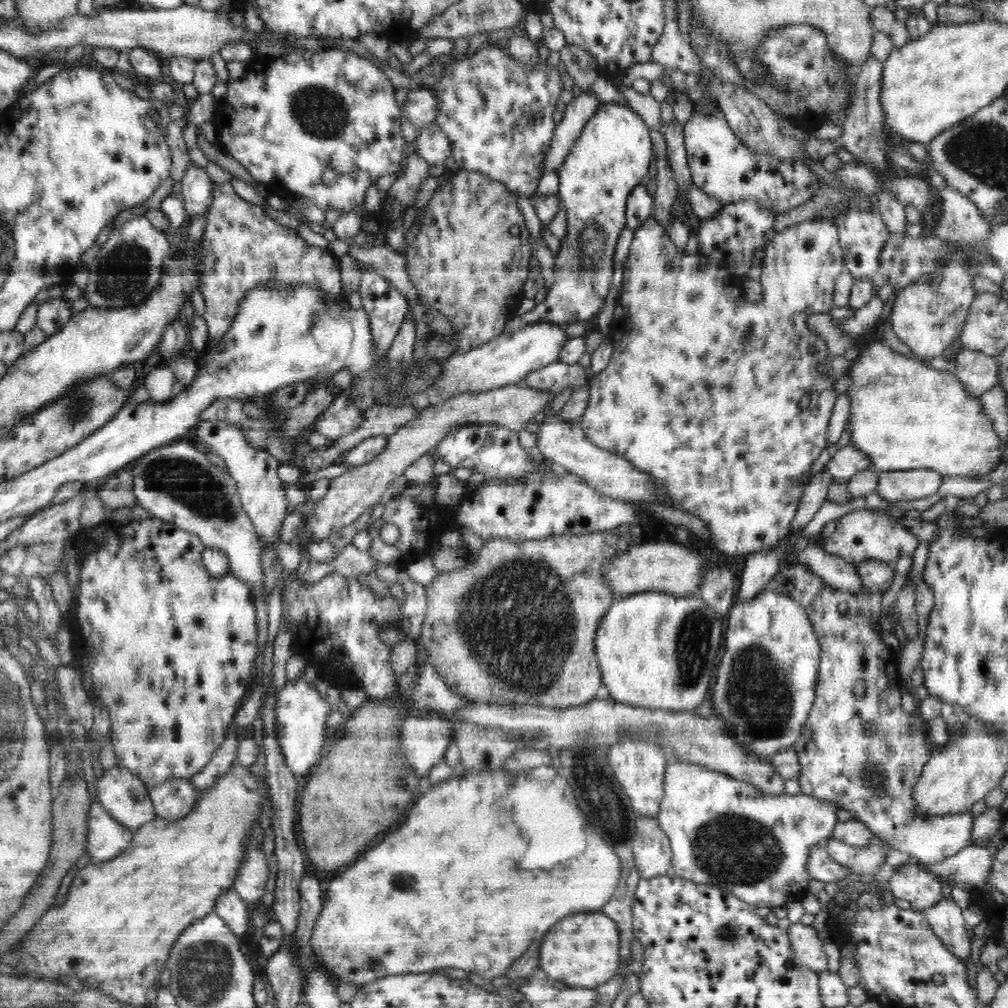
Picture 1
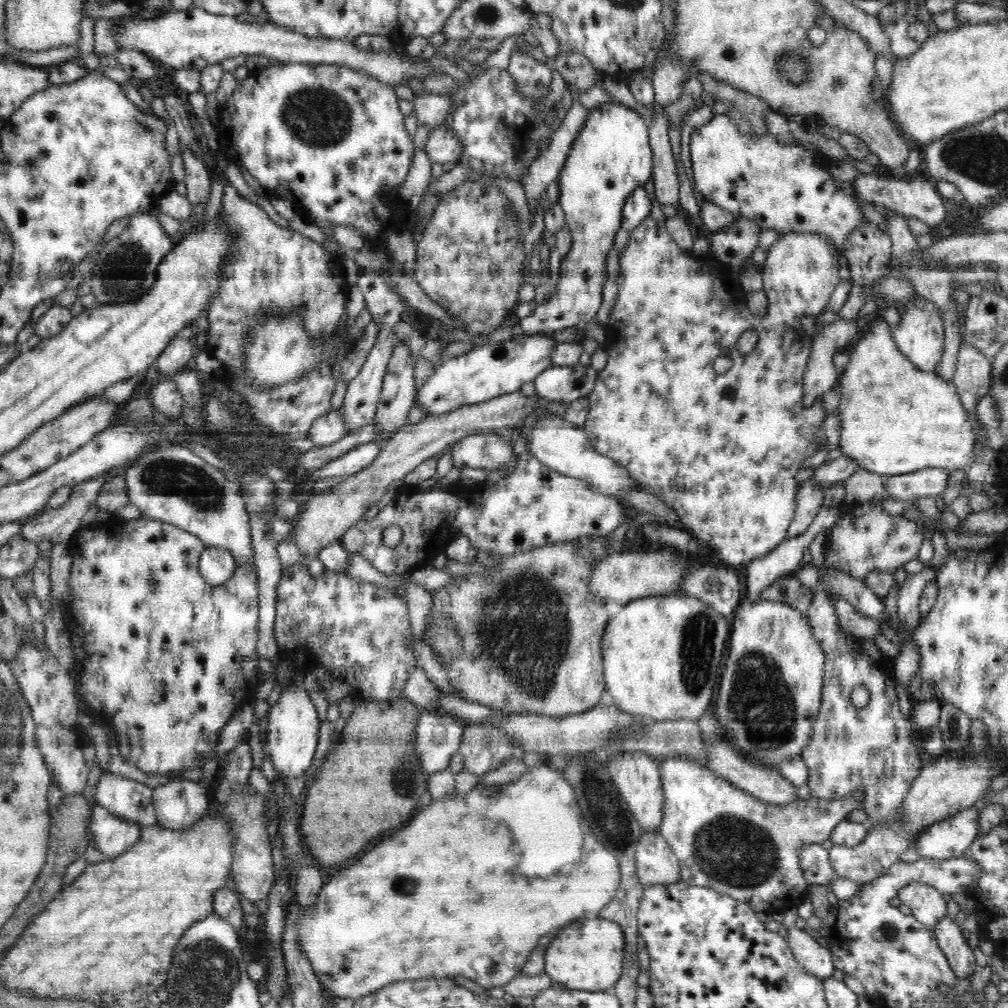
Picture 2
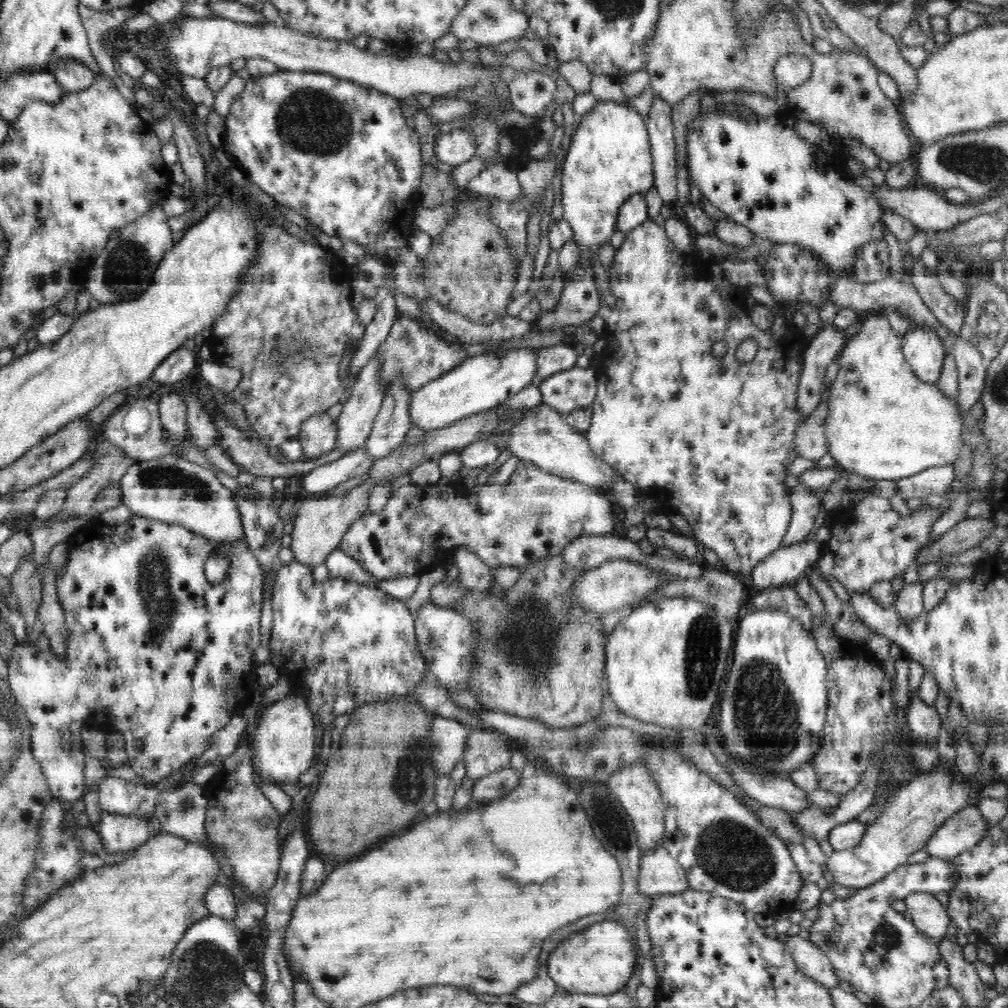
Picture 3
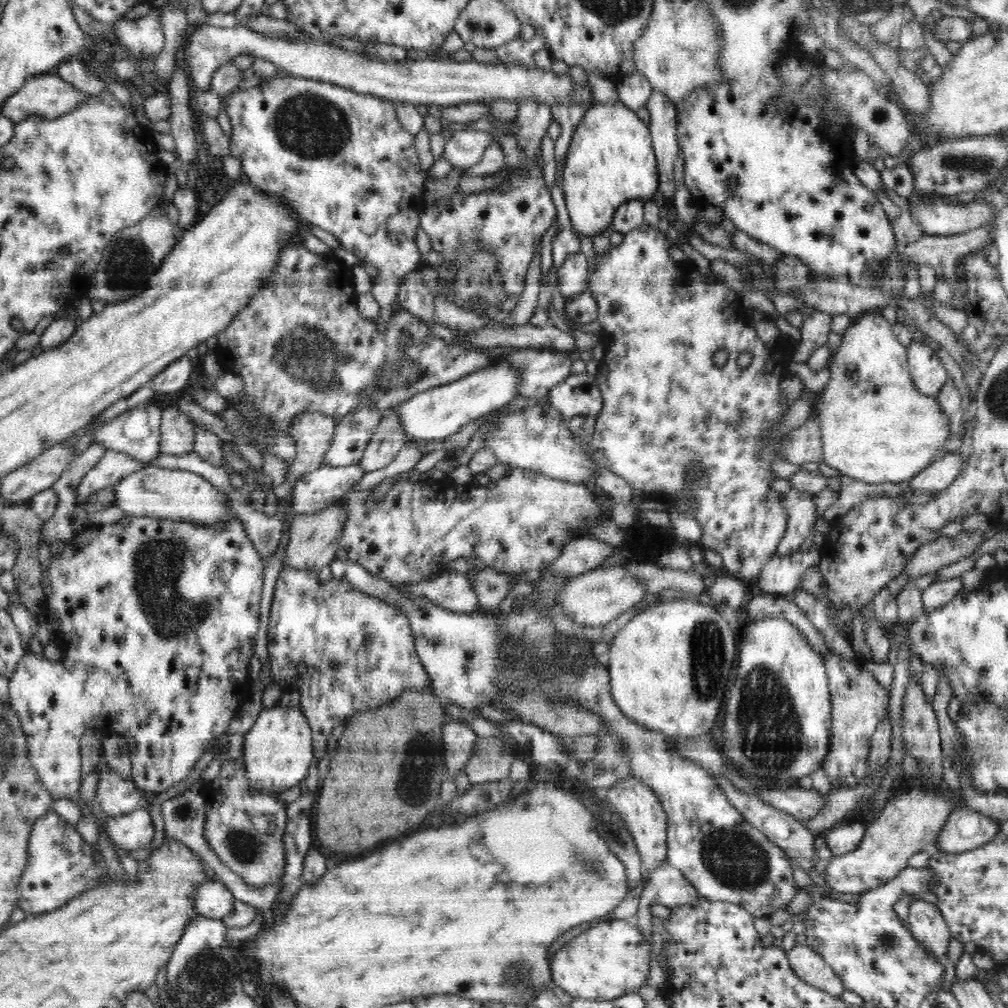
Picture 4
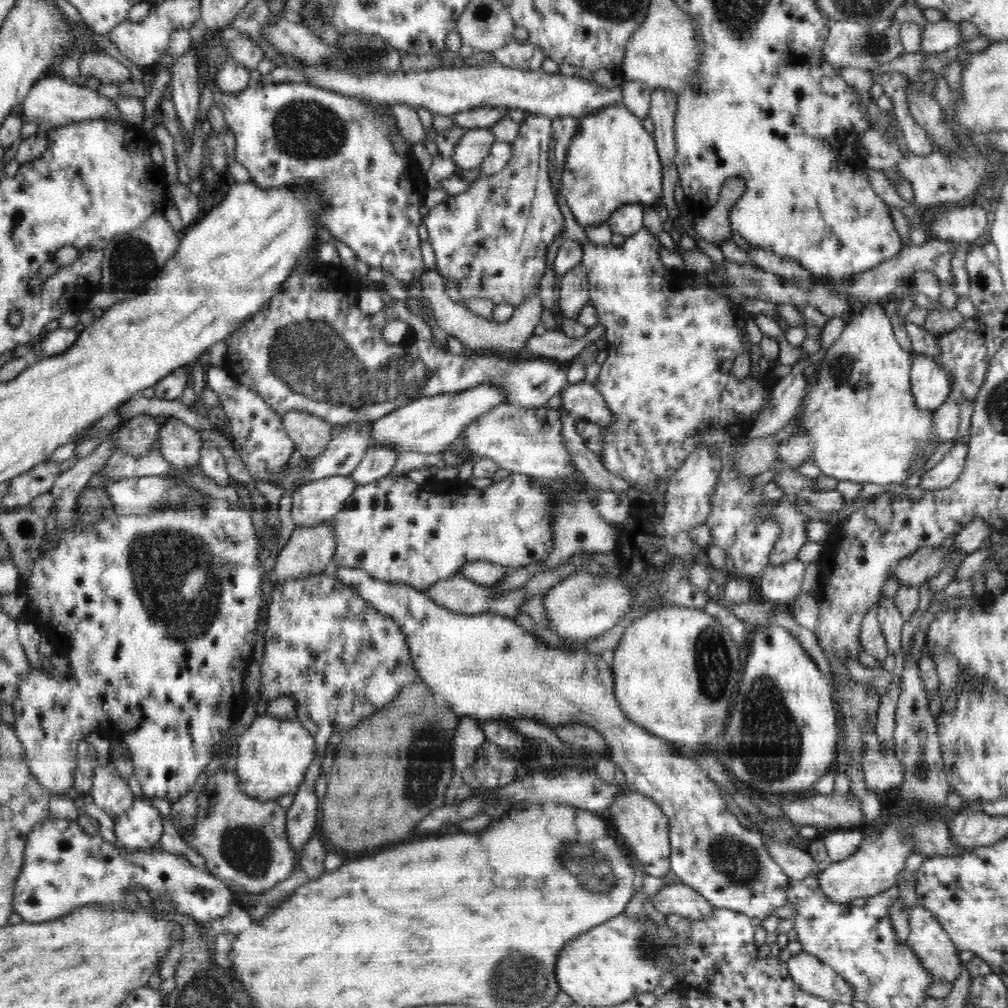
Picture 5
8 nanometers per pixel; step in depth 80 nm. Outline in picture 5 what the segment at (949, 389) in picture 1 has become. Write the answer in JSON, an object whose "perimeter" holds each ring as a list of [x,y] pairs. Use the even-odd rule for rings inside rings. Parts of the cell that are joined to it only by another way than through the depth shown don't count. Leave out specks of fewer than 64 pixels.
{"perimeter":[[[879,303],[862,307],[852,319],[847,321],[840,338],[835,340],[829,346],[827,352],[824,354],[824,358],[820,360],[817,366],[816,374],[818,375],[818,380],[816,381],[816,384],[810,388],[807,388],[805,402],[802,404],[801,410],[796,418],[799,418],[799,431],[804,431],[805,434],[808,434],[811,437],[811,442],[813,445],[812,461],[814,460],[817,466],[819,466],[822,475],[836,478],[838,480],[848,480],[862,484],[903,483],[906,478],[909,478],[908,471],[906,470],[912,466],[912,462],[916,462],[916,460],[918,460],[918,457],[923,454],[923,449],[925,448],[927,441],[933,438],[933,414],[931,414],[931,412],[921,410],[916,405],[914,395],[912,395],[911,390],[912,358],[910,358],[910,352],[902,349],[902,346],[900,346],[898,341],[896,341],[892,331],[892,323],[890,323],[891,319],[892,317],[889,317],[885,313],[885,310]]]}

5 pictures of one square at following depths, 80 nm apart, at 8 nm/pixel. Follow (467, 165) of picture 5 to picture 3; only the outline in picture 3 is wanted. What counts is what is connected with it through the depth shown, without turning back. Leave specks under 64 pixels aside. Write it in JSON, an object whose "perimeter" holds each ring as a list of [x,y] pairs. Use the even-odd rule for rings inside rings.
{"perimeter":[[[454,130],[440,133],[433,143],[434,155],[440,162],[458,166],[475,157],[476,143],[471,132]]]}

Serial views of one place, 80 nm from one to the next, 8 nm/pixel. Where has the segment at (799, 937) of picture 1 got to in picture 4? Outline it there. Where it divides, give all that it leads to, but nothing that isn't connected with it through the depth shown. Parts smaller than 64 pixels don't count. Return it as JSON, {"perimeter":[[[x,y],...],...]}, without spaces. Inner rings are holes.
{"perimeter":[[[797,944],[787,952],[787,955],[792,972],[796,973],[805,983],[812,988],[828,992],[832,997],[842,999],[842,994],[846,990],[842,979],[818,951],[814,951],[808,944]]]}

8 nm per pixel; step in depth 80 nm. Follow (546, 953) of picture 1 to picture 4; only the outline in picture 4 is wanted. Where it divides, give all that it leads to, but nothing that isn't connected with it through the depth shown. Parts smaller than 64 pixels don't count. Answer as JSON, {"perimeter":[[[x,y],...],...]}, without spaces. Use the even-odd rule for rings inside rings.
{"perimeter":[[[609,919],[593,925],[576,938],[571,938],[550,960],[551,978],[554,985],[564,989],[573,998],[582,1000],[616,1000],[628,993],[636,993],[646,986],[648,962],[652,952],[651,942],[648,944],[632,920]]]}

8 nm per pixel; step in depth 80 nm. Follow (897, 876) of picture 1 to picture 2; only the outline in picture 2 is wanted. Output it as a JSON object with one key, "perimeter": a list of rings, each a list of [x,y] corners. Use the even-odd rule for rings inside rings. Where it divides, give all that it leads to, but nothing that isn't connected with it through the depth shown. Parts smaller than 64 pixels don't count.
{"perimeter":[[[910,882],[898,890],[898,900],[902,908],[910,912],[921,925],[929,931],[936,930],[936,924],[944,918],[946,913],[946,895],[934,889],[934,886],[922,882]]]}

